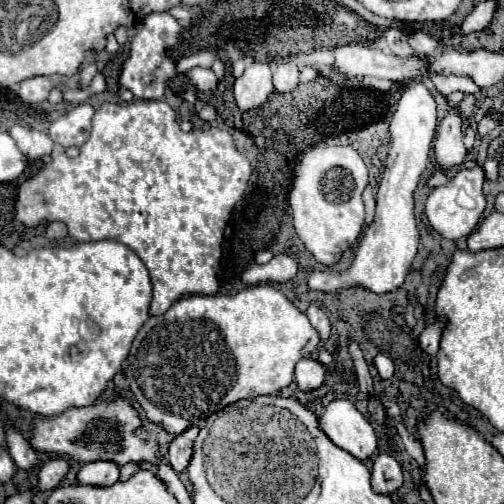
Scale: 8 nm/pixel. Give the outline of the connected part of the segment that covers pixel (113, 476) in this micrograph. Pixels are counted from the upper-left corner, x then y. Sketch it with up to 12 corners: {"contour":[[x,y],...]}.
{"contour":[[89,462],[77,474],[83,486],[111,486],[119,478],[113,462]]}

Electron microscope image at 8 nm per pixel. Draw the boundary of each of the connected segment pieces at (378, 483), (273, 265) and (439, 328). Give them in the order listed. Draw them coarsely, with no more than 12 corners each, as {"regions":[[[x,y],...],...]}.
{"regions":[[[389,454],[373,462],[371,486],[393,494],[403,486],[399,462]],[[275,254],[267,264],[243,272],[245,284],[285,282],[295,278],[297,262]],[[435,318],[419,336],[427,354],[437,354],[445,318]]]}

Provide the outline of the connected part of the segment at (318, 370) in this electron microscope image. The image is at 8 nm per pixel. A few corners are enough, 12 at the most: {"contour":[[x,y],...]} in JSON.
{"contour":[[303,358],[295,366],[299,390],[311,392],[325,380],[325,368]]}

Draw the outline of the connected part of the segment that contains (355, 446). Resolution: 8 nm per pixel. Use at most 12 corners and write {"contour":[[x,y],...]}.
{"contour":[[333,400],[319,428],[359,460],[377,450],[373,426],[349,400]]}

